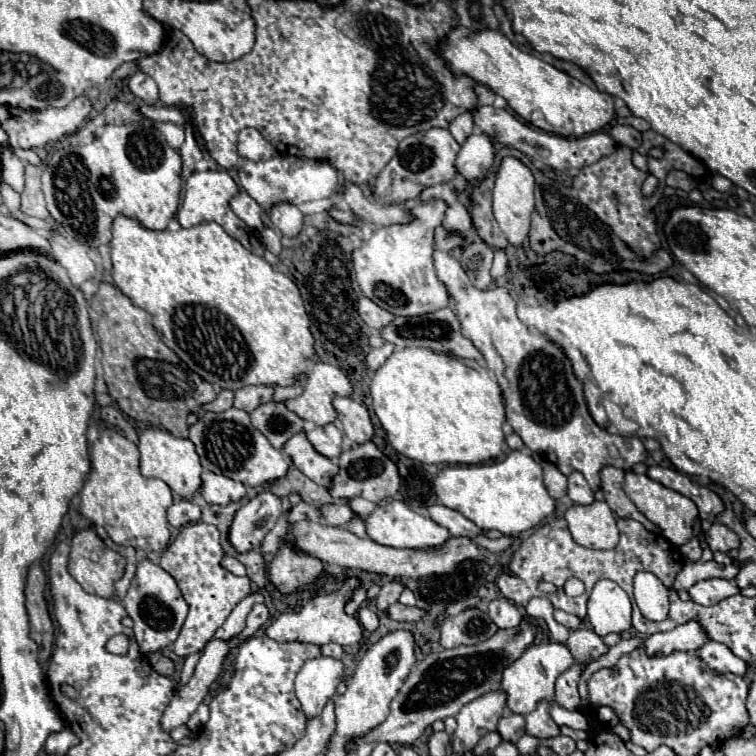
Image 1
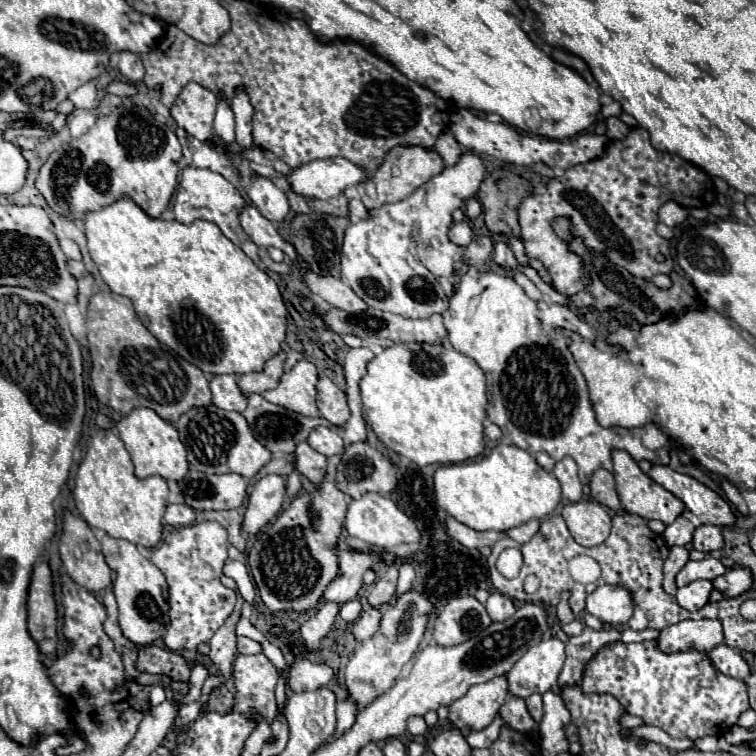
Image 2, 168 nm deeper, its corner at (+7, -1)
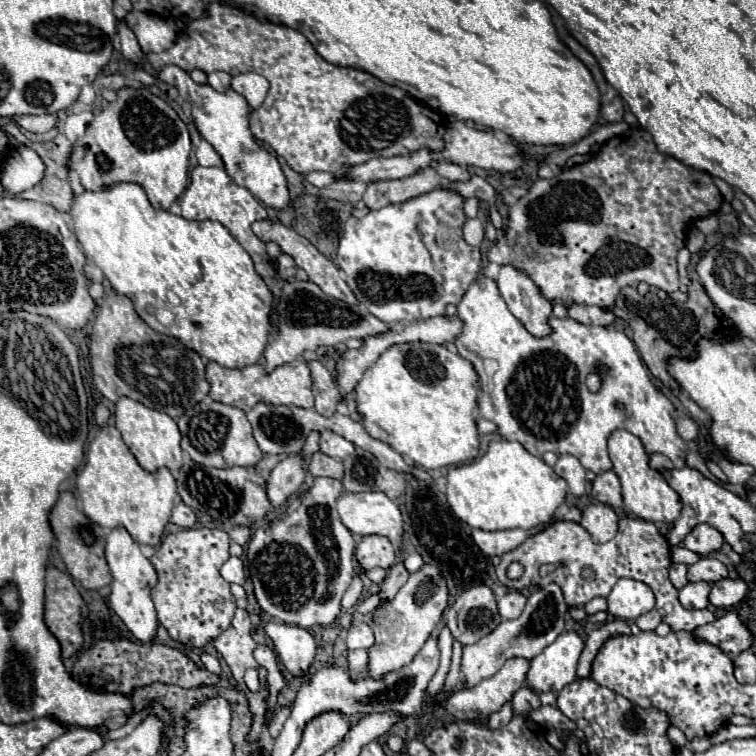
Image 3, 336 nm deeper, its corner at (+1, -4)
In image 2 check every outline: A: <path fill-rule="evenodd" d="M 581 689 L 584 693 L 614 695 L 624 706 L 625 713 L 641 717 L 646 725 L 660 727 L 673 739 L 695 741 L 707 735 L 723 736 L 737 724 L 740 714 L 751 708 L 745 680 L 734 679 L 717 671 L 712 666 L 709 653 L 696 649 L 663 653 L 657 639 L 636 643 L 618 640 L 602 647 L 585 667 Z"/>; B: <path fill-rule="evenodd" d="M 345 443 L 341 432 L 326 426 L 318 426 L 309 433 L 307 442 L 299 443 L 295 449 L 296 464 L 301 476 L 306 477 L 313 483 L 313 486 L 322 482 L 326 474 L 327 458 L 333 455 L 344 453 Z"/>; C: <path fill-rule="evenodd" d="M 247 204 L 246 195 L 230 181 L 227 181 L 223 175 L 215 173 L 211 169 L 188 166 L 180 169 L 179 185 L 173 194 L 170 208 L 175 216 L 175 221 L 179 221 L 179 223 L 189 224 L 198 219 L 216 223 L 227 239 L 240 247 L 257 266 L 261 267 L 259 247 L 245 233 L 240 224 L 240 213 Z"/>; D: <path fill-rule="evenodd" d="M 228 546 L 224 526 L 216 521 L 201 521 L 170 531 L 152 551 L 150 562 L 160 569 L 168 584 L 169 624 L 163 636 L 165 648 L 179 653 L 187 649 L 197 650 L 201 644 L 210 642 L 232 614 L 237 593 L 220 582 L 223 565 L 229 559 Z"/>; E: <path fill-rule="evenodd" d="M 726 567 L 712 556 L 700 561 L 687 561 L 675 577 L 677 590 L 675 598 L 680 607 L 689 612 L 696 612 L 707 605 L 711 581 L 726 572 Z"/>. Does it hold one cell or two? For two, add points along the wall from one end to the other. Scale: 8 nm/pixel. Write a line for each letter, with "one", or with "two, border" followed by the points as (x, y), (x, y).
A: one
B: two, border (307, 441), (316, 450), (326, 458)
C: one
D: one
E: two, border (710, 582), (707, 579), (697, 579), (677, 588)

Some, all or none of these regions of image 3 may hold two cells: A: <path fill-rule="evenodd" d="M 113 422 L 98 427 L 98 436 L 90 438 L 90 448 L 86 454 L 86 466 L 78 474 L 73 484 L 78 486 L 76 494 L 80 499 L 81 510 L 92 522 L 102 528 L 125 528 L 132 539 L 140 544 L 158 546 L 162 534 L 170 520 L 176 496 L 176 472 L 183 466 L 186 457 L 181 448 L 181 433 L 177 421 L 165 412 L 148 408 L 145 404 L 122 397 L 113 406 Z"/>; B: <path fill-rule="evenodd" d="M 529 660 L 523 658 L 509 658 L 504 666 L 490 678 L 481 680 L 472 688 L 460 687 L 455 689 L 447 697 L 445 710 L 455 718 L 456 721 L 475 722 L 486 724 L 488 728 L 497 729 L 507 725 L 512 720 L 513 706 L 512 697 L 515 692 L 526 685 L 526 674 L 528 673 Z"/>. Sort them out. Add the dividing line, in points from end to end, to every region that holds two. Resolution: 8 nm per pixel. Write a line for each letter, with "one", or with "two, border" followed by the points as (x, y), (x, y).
A: two, border (113, 421), (123, 443), (142, 467), (149, 472), (160, 467), (167, 467), (174, 474)
B: two, border (510, 701), (506, 701), (494, 711), (486, 719), (486, 723)

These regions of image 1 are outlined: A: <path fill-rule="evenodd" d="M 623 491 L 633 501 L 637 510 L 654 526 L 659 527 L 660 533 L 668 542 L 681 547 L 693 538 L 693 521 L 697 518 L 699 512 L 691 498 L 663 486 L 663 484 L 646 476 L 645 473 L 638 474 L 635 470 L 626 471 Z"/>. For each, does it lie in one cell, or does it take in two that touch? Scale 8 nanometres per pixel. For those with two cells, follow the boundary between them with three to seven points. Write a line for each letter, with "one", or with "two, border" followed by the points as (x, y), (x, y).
A: one

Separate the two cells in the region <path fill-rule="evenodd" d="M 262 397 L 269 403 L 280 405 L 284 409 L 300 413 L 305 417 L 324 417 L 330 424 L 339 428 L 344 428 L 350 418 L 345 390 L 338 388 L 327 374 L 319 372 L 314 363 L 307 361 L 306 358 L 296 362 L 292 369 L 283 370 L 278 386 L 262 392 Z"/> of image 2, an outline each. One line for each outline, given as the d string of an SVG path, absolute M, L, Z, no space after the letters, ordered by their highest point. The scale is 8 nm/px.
M303 358L292 369L283 370L278 386L262 392L269 403L280 405L284 409L300 413L305 417L319 417L317 409L316 382L319 369L314 363Z
M319 372L316 382L317 409L321 417L330 424L344 428L350 418L345 390L338 388L330 377L324 372Z

